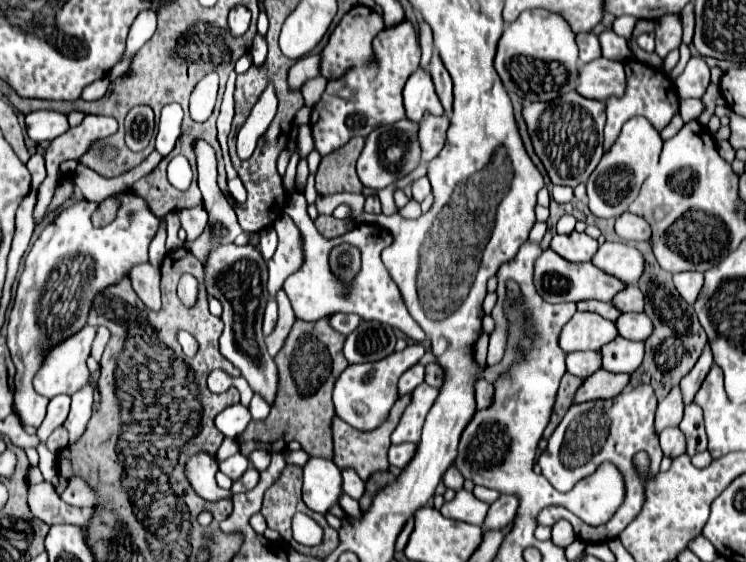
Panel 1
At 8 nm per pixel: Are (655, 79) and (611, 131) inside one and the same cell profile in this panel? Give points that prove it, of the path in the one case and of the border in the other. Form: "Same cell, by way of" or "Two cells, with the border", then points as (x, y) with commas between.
Same cell, by way of (636, 96), (617, 126)

